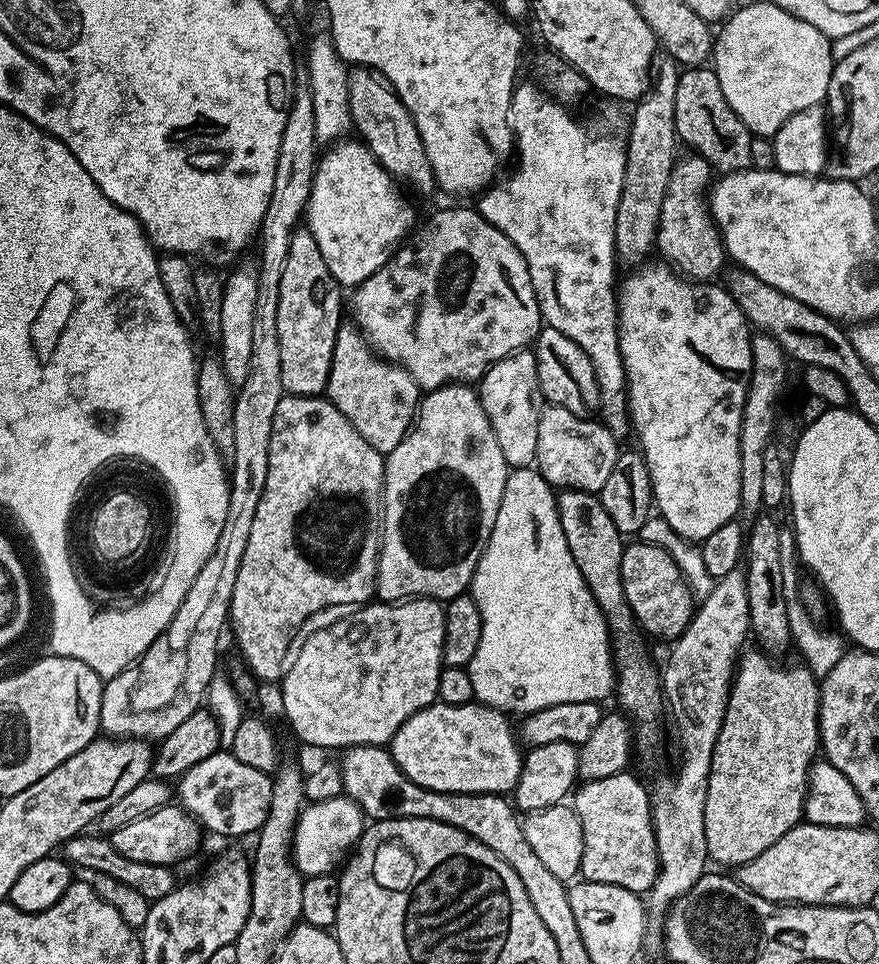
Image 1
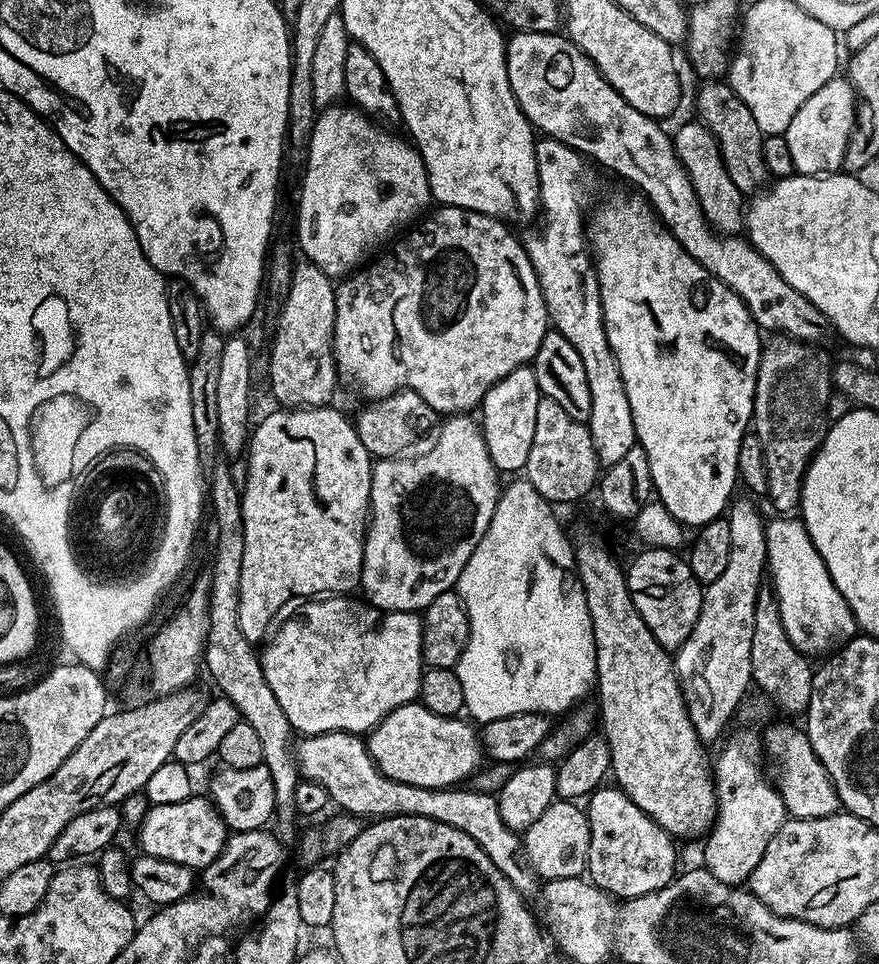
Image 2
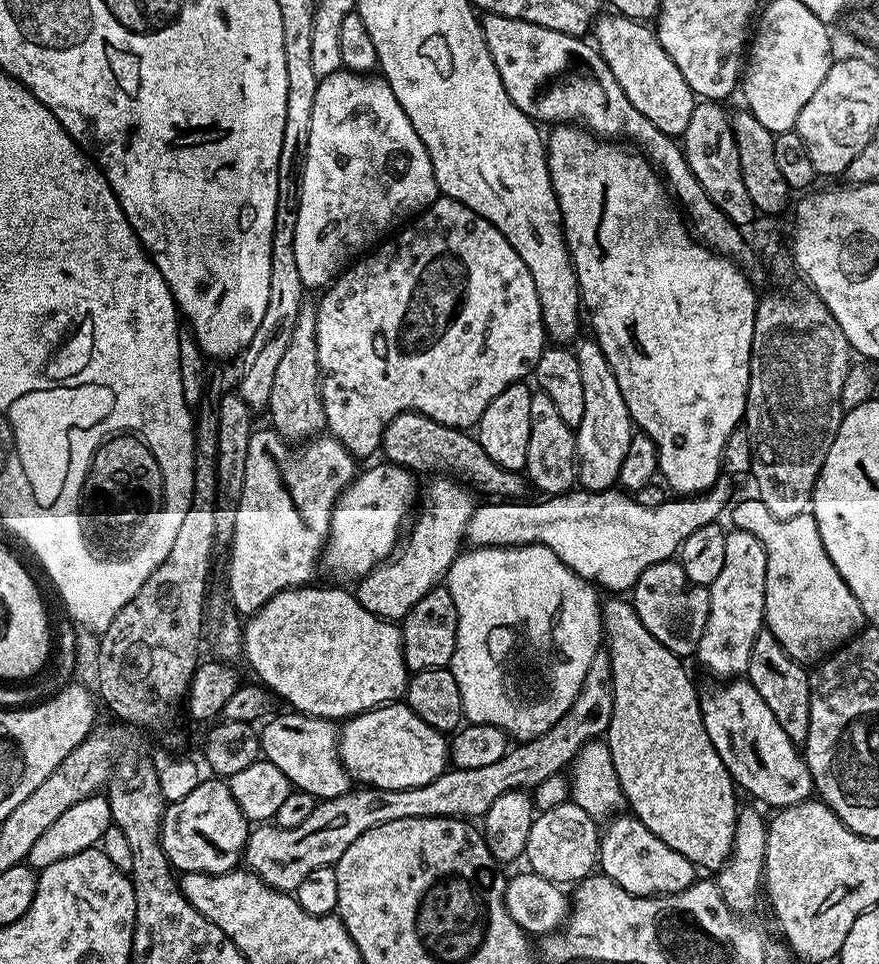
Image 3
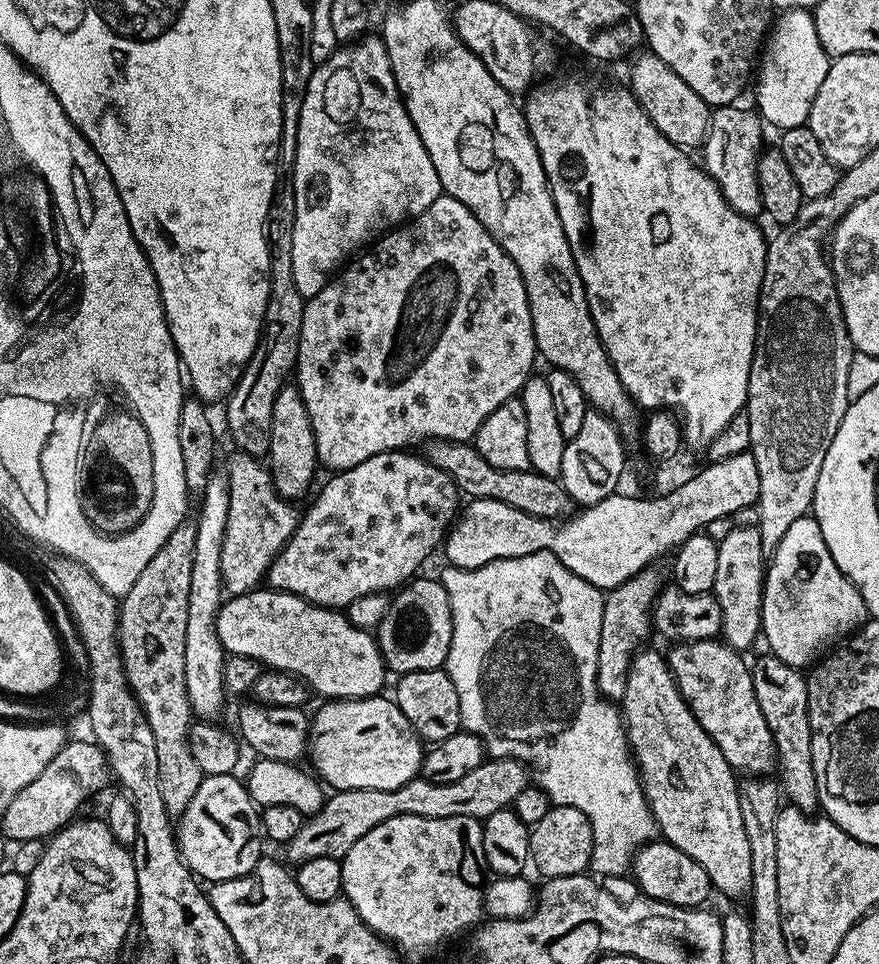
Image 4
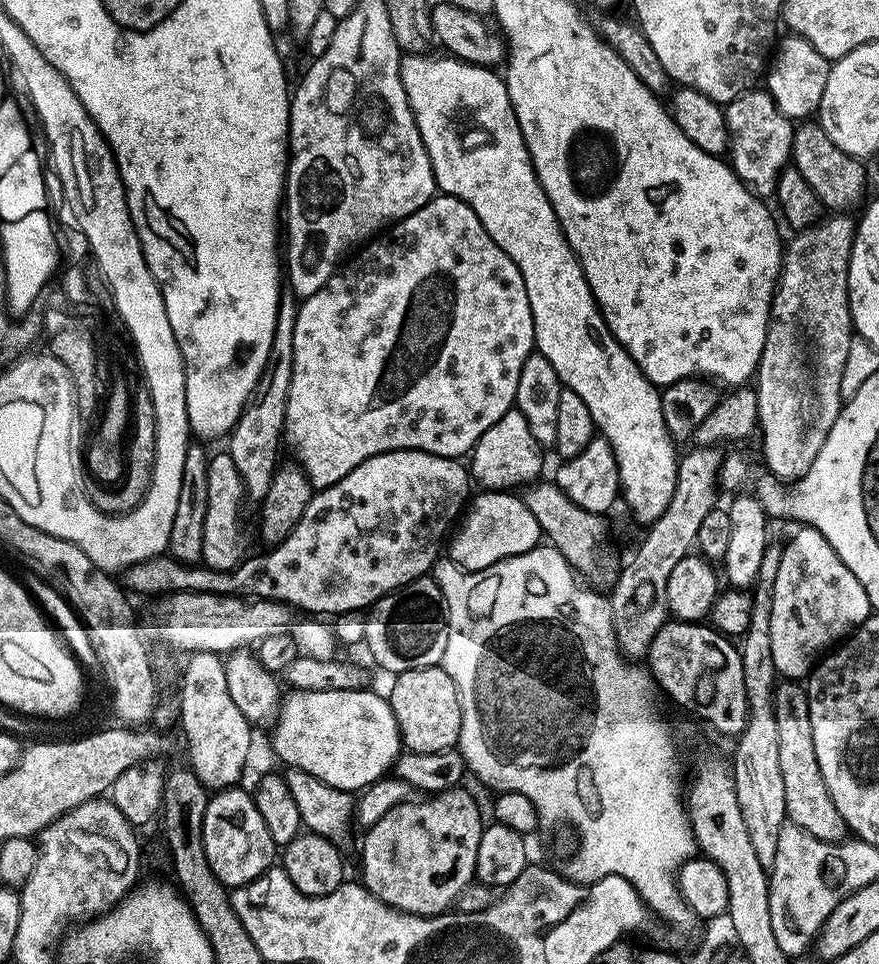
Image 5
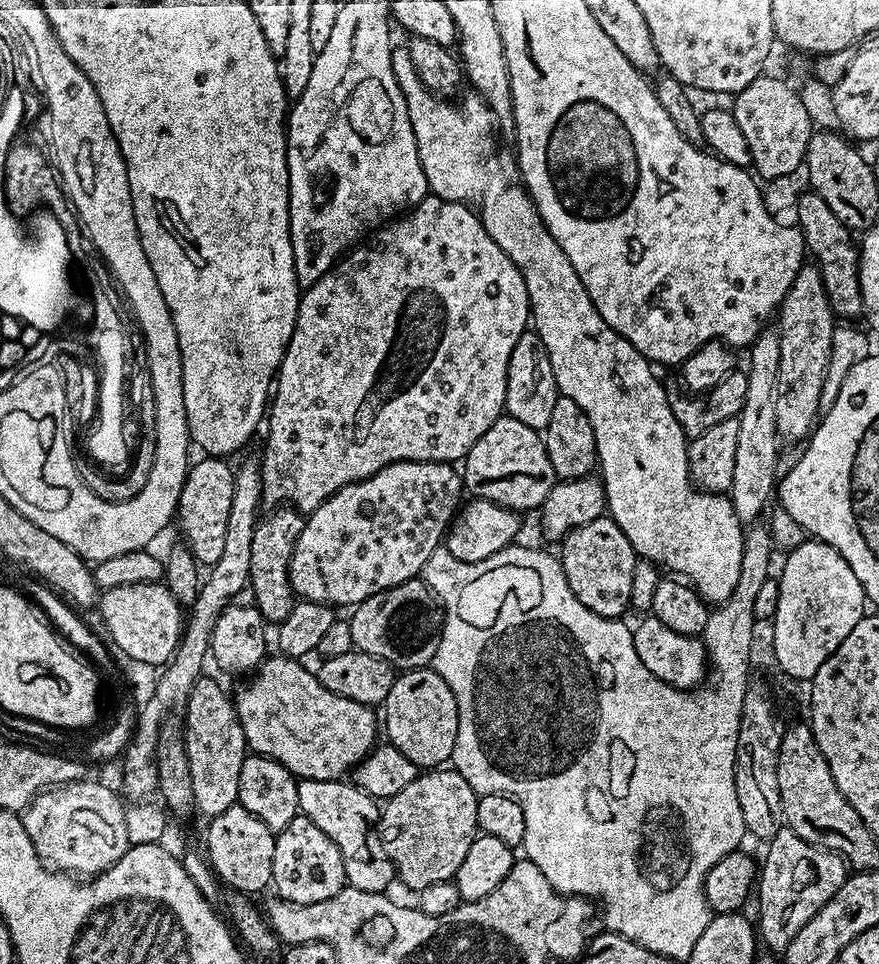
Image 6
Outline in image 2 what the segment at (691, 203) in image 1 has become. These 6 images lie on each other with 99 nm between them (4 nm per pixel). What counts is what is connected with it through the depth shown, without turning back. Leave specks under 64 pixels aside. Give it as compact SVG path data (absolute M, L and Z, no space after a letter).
M692 118L689 124L682 125L674 132L674 143L686 174L690 174L690 182L694 186L694 194L702 206L704 217L721 234L743 233L746 228L746 196L738 190L738 186L734 186L730 174L726 174L716 136L710 134L710 130L699 119Z

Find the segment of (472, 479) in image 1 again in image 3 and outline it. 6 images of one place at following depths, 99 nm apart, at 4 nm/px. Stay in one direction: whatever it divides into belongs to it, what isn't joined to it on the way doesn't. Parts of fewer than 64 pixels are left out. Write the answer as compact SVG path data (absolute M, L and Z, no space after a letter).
M455 478L429 480L432 481L425 488L423 485L422 499L418 504L420 517L411 521L412 529L410 524L398 551L359 577L357 588L354 588L362 610L370 610L370 614L383 620L403 621L414 602L447 577L450 566L466 544L467 526L474 509L473 489Z

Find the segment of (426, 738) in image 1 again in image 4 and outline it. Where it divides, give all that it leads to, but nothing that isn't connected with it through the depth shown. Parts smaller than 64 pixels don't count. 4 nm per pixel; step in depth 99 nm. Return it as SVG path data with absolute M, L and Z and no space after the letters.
M377 694L360 700L329 699L321 704L310 720L310 757L329 789L398 790L421 775L425 749L395 699Z

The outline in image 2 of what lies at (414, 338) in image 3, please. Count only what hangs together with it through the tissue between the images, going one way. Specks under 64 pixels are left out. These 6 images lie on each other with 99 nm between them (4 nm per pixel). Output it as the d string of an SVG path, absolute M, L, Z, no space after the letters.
M440 206L435 210L437 212L429 220L421 219L415 227L408 230L413 232L405 231L387 251L380 254L385 256L377 255L367 266L361 267L336 284L336 321L332 339L332 349L336 355L336 374L343 383L345 380L350 387L357 388L365 396L363 399L368 402L407 390L419 394L432 407L433 413L468 414L479 409L484 403L484 395L488 393L490 386L506 378L510 370L531 365L536 359L538 346L542 346L545 334L550 331L548 307L528 251L524 249L518 236L516 240L515 234L511 232L513 229L505 221L495 220L493 216L471 212L465 208Z

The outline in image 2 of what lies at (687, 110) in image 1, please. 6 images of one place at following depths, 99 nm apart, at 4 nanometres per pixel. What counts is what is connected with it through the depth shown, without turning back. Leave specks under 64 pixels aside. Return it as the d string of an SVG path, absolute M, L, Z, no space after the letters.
M719 79L701 83L701 88L696 92L696 112L701 124L705 124L710 134L716 136L716 141L722 154L722 162L726 166L726 174L730 174L734 186L745 194L755 194L769 183L770 177L766 158L762 158L762 142L764 132L754 122L754 114L750 114L750 106L734 94L734 90L727 82Z

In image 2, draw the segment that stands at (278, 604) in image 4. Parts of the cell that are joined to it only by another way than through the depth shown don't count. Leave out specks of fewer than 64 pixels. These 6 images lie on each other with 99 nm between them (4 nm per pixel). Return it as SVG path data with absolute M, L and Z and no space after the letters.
M332 594L327 598L316 598L311 602L305 603L308 605L301 610L300 616L286 621L280 629L277 627L271 633L270 639L263 645L260 652L262 674L266 674L266 682L270 682L270 690L274 690L274 698L278 698L278 706L282 706L282 714L286 714L286 718L293 730L304 736L317 736L327 732L367 734L377 724L381 724L384 721L386 714L398 710L398 706L413 703L420 695L420 683L422 682L422 674L426 667L424 655L422 654L423 619L415 612L384 612L380 608L369 606L363 599L352 599L356 598L349 598L344 594Z

